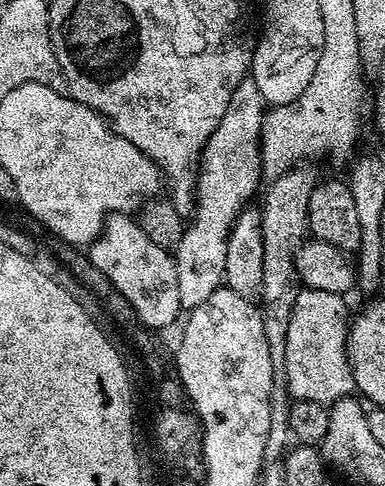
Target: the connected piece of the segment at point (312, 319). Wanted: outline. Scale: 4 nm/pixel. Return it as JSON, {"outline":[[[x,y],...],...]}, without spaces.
{"outline":[[[301,288],[287,327],[283,374],[285,388],[293,400],[307,399],[327,405],[351,396],[356,389],[349,367],[347,343],[350,312],[343,294]]]}

